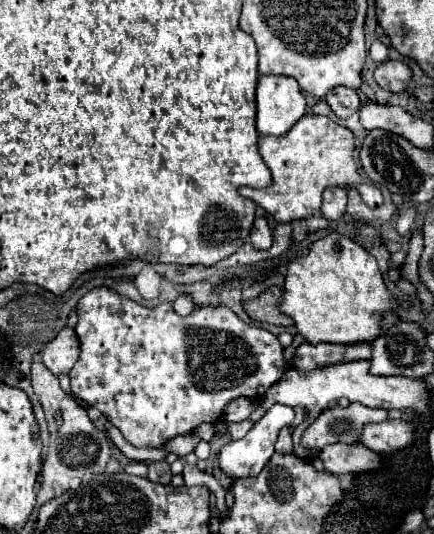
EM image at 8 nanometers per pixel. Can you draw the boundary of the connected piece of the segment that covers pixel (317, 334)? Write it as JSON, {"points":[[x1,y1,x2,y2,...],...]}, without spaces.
{"points":[[334,231,310,243,308,251,288,265,278,307,294,319,298,333,310,345,358,343,378,337,382,313,394,311,396,301,384,285,376,259,350,237]]}

